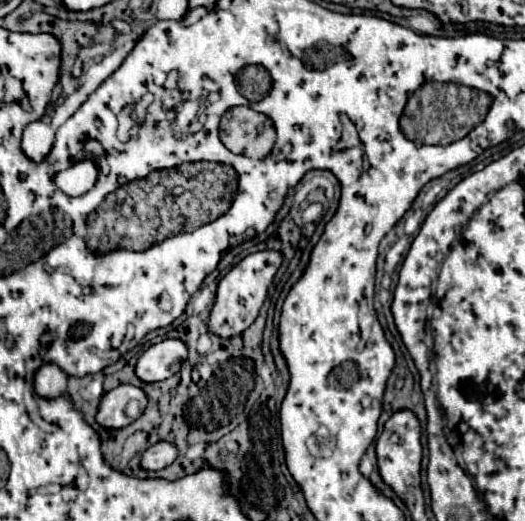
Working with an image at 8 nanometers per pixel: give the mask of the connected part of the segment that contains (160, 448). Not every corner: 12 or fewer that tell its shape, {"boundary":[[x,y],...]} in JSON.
{"boundary":[[159,442],[143,452],[143,470],[163,470],[177,458],[177,448]]}

